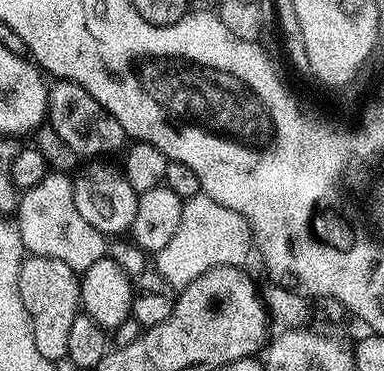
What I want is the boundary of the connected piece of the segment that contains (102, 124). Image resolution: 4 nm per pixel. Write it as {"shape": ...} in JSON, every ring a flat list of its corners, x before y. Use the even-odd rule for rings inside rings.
{"shape":[[55,80,48,88,49,107,47,120,70,148,84,159,96,159,98,155,121,152,128,141,128,135,111,112,102,107,84,87,70,80]]}

